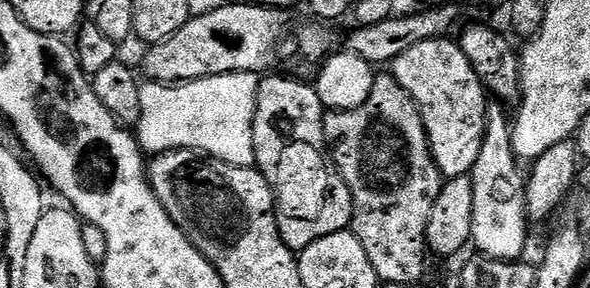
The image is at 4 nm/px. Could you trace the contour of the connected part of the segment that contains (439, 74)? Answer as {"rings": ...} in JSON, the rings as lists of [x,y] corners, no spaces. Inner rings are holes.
{"rings":[[[450,37],[420,41],[412,45],[412,49],[404,49],[404,53],[394,59],[392,74],[394,80],[412,97],[412,101],[416,101],[420,109],[424,129],[428,133],[430,152],[442,176],[455,179],[461,175],[470,175],[476,165],[476,157],[480,157],[480,145],[484,145],[488,92],[472,61],[464,57],[462,48]]]}

